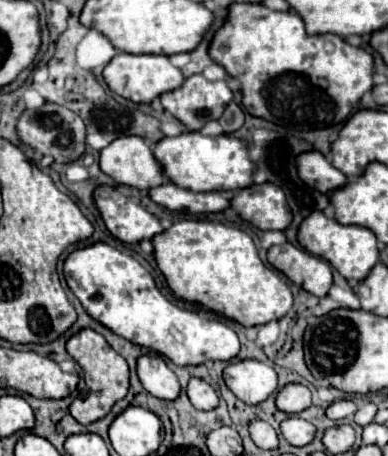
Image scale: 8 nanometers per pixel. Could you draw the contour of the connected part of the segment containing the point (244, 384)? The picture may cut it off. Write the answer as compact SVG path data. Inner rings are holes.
M259 360L231 362L223 370L223 380L245 404L259 404L277 388L277 374L273 366Z

